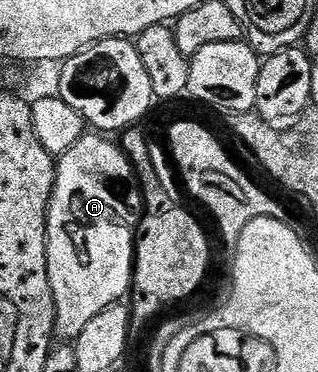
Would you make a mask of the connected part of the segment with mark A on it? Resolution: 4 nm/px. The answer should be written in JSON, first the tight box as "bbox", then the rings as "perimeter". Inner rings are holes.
{"bbox":[46,133,144,341],"perimeter":[[[88,133],[84,138],[74,145],[64,155],[59,156],[56,165],[56,180],[52,189],[52,196],[48,202],[48,248],[46,257],[48,258],[48,276],[50,277],[50,289],[54,297],[54,309],[56,310],[56,324],[54,326],[54,335],[60,341],[74,341],[102,313],[102,309],[113,307],[115,303],[121,302],[129,294],[132,286],[132,264],[136,258],[136,229],[138,226],[138,216],[141,214],[144,205],[144,196],[141,195],[139,186],[136,182],[136,172],[132,169],[132,163],[128,156],[124,154],[119,146],[111,143],[111,138],[105,137],[100,133]]]}

